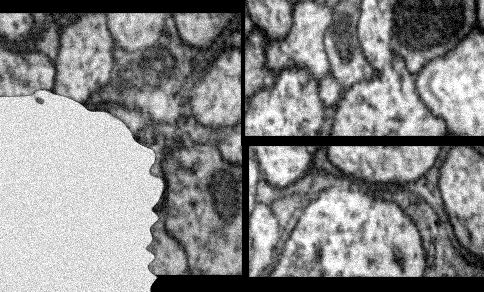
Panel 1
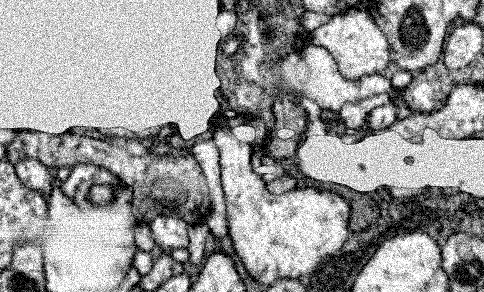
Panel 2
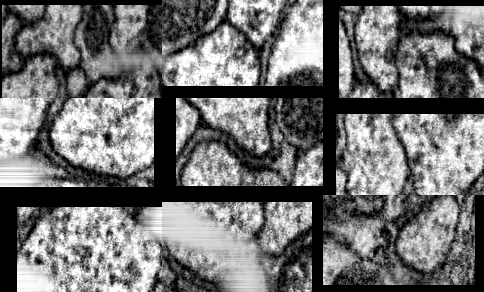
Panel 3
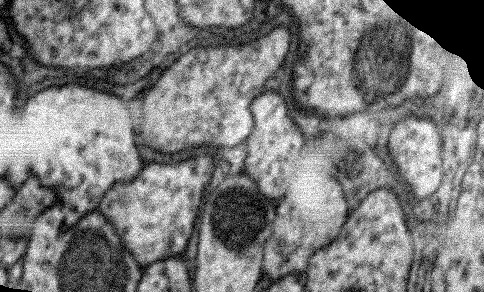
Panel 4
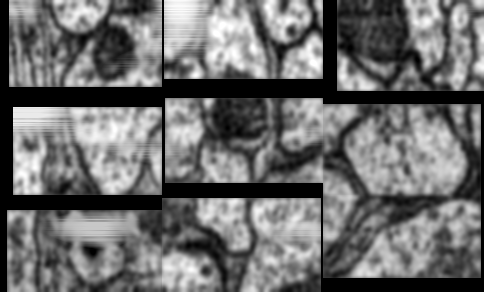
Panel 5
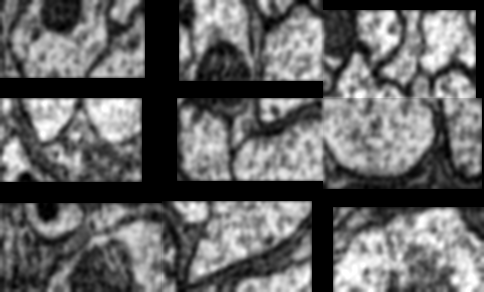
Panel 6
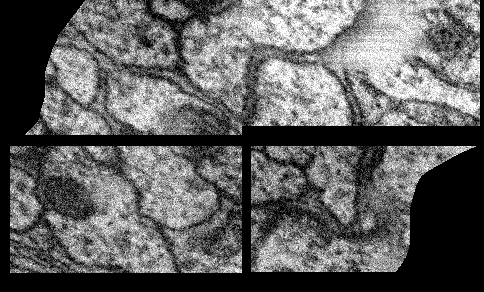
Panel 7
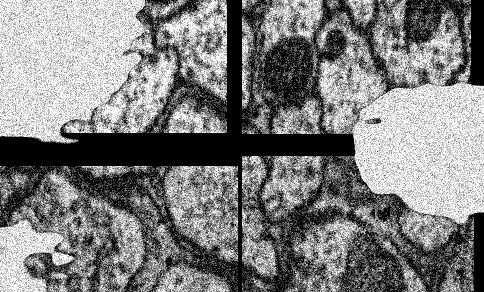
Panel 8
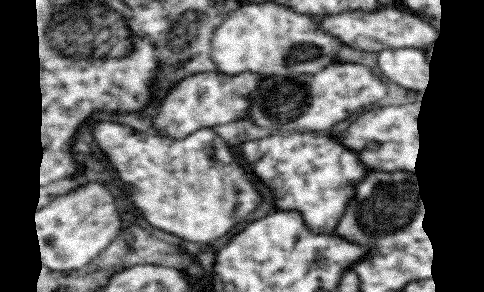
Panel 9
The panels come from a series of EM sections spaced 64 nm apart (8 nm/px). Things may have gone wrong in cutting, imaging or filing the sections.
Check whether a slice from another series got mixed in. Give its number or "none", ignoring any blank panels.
2

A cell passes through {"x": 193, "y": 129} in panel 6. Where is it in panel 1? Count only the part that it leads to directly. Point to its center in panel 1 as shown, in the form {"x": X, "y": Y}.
{"x": 85, "y": 58}

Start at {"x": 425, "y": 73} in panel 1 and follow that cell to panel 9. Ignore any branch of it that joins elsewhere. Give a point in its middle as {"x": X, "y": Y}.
{"x": 317, "y": 174}

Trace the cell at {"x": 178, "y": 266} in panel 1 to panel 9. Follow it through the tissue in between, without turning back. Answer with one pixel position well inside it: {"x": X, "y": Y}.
{"x": 267, "y": 38}

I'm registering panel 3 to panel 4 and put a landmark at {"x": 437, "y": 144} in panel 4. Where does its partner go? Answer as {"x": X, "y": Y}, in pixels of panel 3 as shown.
{"x": 443, "y": 247}

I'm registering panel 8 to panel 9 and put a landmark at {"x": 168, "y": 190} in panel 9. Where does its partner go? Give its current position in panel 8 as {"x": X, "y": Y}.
{"x": 214, "y": 215}

